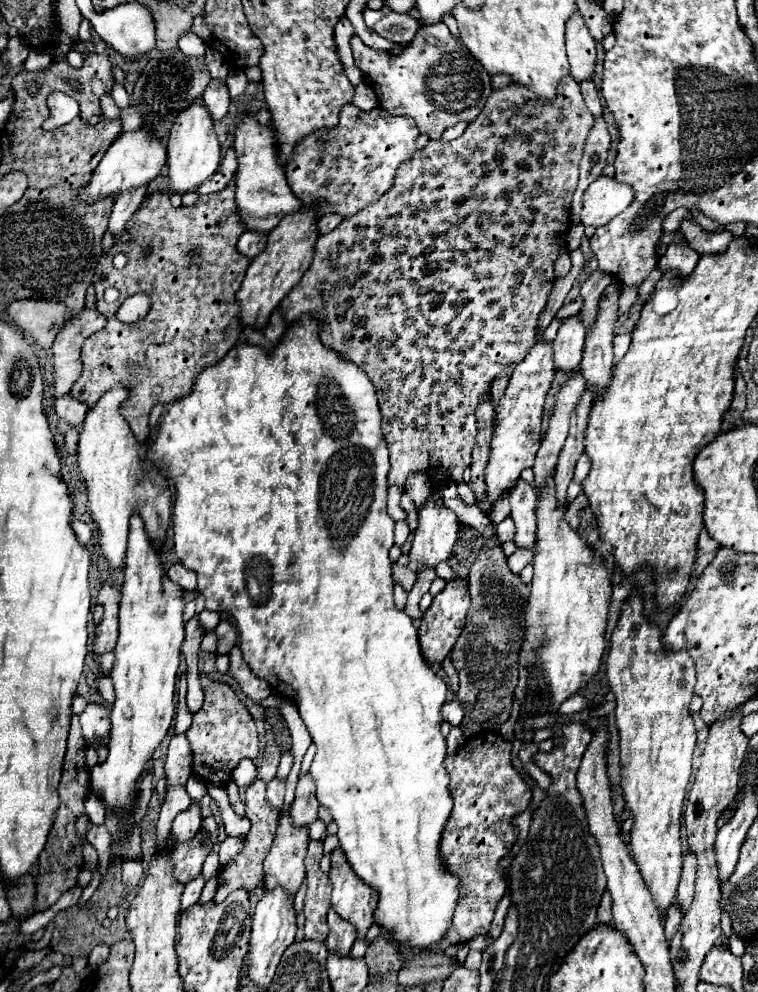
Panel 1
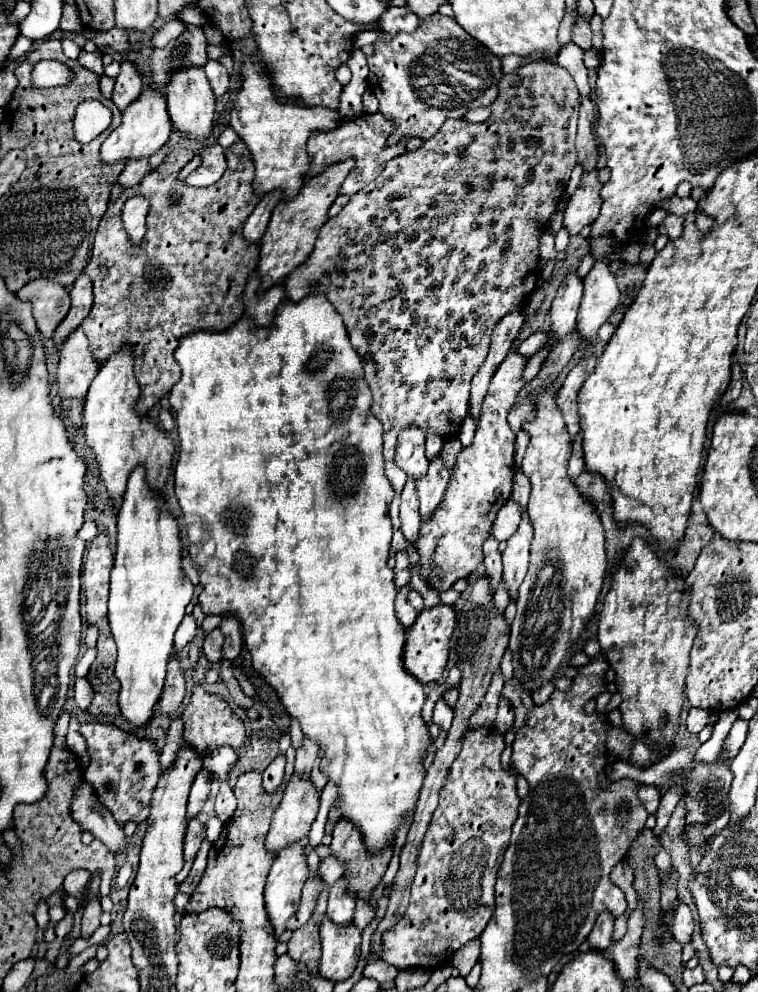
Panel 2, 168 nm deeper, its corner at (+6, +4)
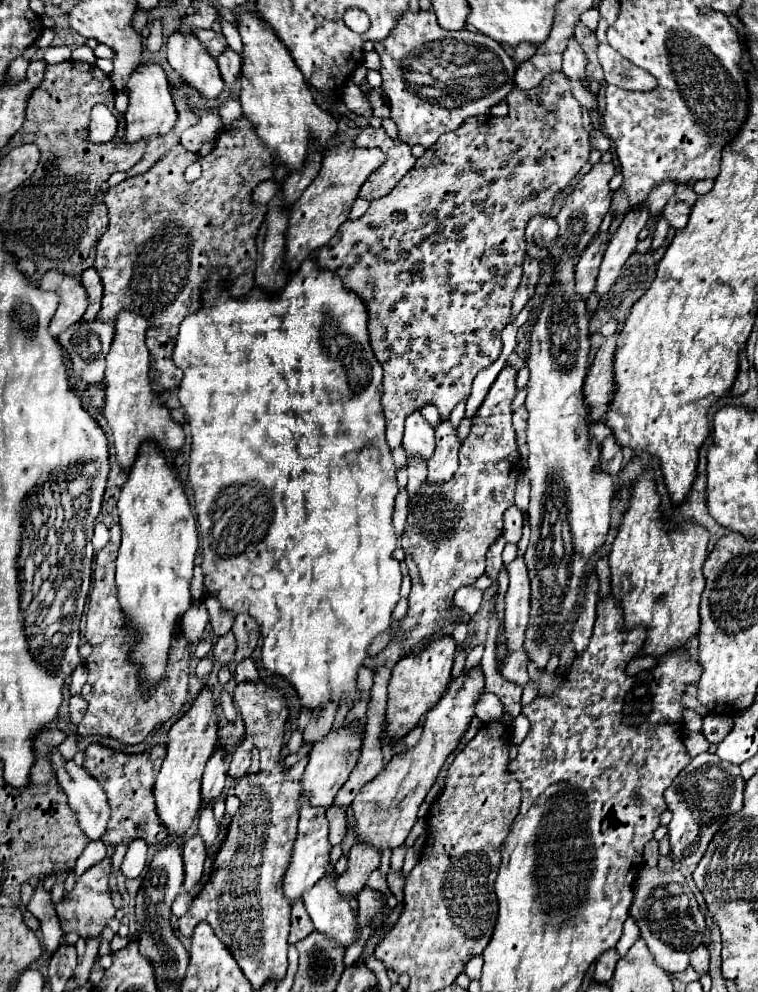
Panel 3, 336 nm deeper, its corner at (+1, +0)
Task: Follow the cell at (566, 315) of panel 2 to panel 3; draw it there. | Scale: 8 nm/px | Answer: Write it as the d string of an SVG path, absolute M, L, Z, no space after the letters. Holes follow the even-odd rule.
M609 233L595 237L589 247L585 249L585 253L581 255L577 267L575 267L575 293L585 301L593 287L595 287L595 279L597 279L597 271L599 271L599 263L603 259L603 251L607 245Z

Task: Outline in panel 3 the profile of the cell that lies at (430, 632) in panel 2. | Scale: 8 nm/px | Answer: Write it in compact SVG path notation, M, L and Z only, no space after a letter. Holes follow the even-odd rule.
M437 633L431 637L431 641L425 647L415 649L413 653L405 655L391 673L389 681L389 701L387 701L387 737L403 737L407 731L411 731L419 719L437 705L441 695L445 693L449 679L451 679L451 667L457 657L457 645L451 635Z

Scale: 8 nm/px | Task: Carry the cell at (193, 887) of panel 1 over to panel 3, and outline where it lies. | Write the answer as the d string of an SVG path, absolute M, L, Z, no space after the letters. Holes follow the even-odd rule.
M207 805L205 811L199 815L199 835L203 837L203 841L205 841L207 847L211 847L211 845L217 843L217 833L219 833L217 827L219 827L219 825L217 825L215 819L213 819L211 805Z

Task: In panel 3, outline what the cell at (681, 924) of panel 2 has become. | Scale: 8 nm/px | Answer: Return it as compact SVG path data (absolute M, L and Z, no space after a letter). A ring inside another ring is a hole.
M697 945L691 951L691 967L697 973L707 973L709 971L709 951L707 951L705 945Z

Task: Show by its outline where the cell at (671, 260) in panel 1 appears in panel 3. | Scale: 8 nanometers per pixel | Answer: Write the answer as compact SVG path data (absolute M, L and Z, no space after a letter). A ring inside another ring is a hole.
M669 199L669 203L663 209L663 217L667 219L669 227L673 227L673 229L679 231L689 221L689 211L691 211L689 205L683 205L683 203L677 203L675 199Z

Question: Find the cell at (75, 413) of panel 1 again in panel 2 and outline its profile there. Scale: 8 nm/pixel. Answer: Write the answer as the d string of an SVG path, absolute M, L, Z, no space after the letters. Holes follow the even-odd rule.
M82 327L66 337L60 345L60 363L58 363L58 385L62 399L80 399L86 397L92 379L96 377L100 363L90 351L88 337Z

